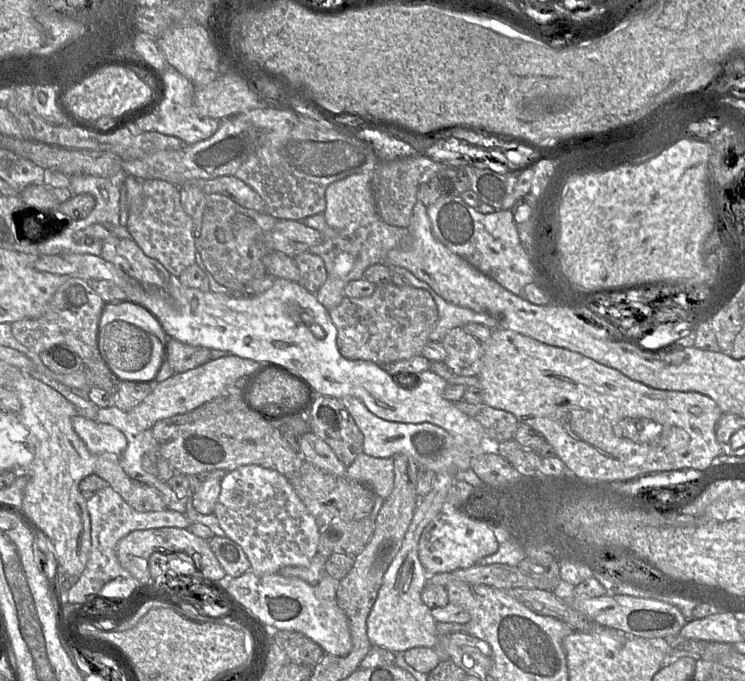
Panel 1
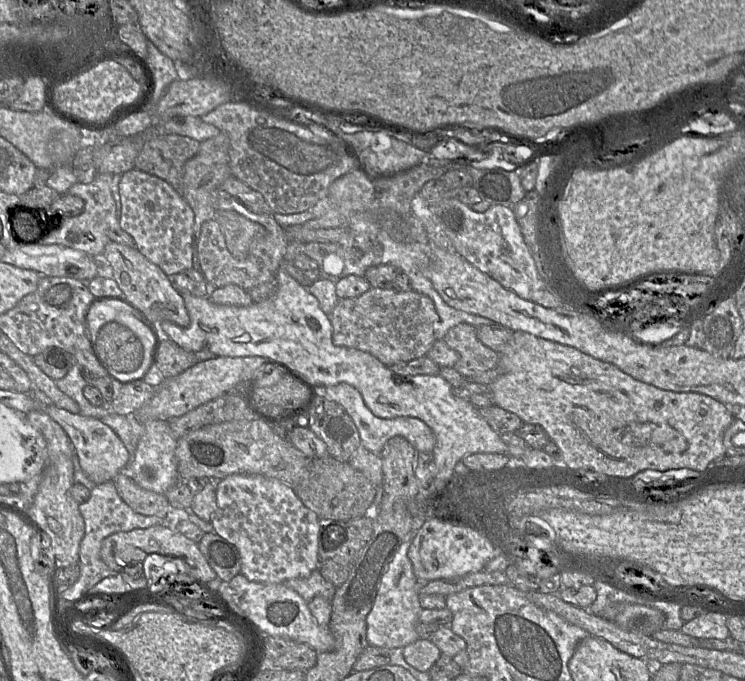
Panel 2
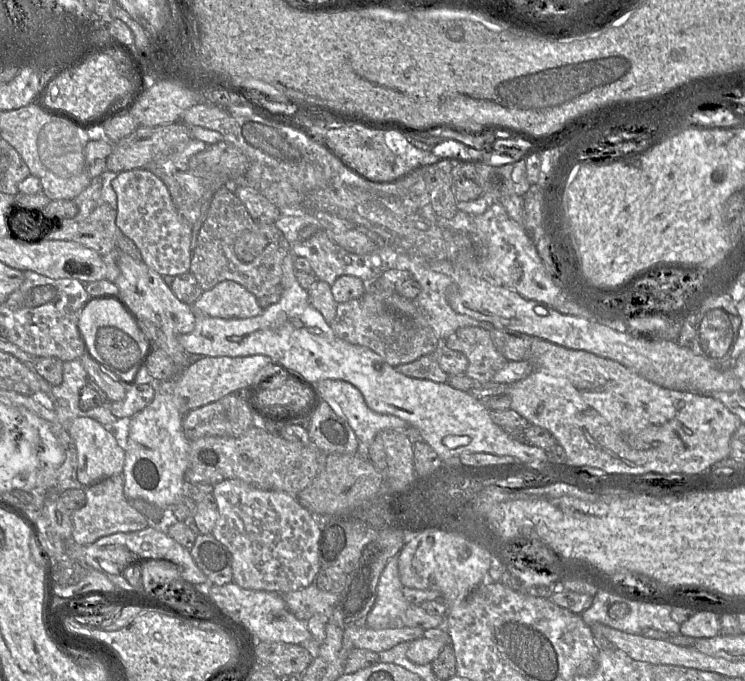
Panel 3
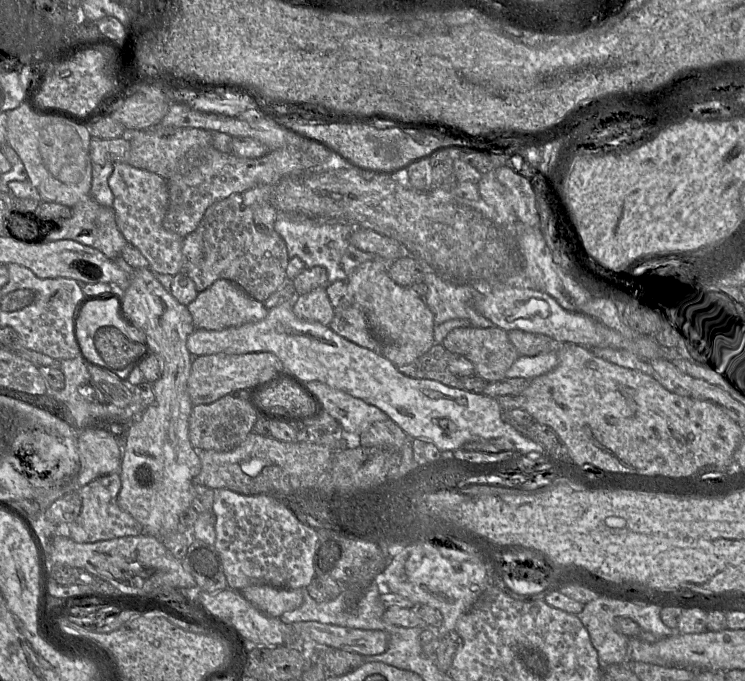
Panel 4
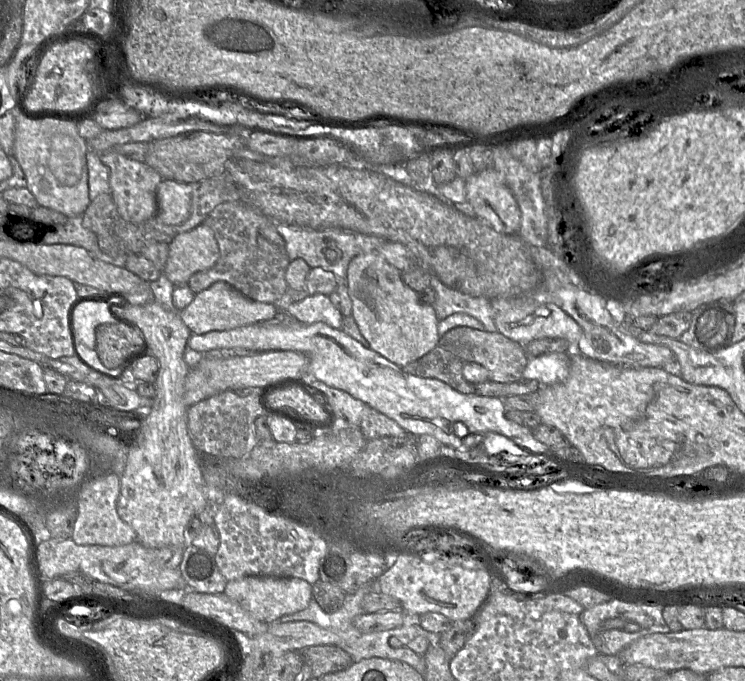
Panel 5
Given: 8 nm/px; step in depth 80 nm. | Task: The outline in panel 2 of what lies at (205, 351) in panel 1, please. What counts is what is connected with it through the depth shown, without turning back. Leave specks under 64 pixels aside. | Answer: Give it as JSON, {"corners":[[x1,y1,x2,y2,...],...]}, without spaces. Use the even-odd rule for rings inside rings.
{"corners":[[153,323,160,339,160,347,157,353,156,366,166,378,174,377,198,361,195,352,187,351,178,346,164,333,161,323]]}

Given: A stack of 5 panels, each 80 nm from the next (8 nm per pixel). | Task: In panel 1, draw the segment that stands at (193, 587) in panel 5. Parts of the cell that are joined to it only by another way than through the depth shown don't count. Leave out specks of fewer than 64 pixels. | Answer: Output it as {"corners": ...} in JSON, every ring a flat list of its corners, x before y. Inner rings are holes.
{"corners":[[214,535,208,542,227,576,239,577,251,569,242,547,227,536]]}

